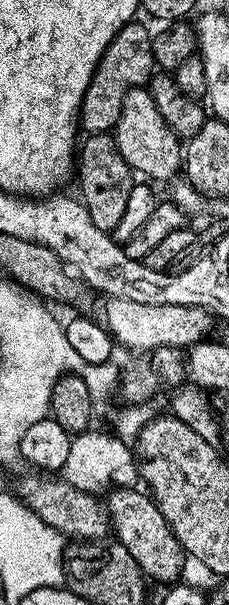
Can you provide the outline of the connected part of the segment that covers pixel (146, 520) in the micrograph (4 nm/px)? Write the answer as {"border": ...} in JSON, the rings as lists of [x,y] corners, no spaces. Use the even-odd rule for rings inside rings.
{"border":[[[136,486],[114,488],[107,493],[106,507],[112,520],[112,532],[118,543],[130,550],[130,558],[138,562],[149,581],[157,580],[158,583],[164,584],[163,586],[175,585],[183,577],[180,575],[184,572],[186,553],[174,530],[158,510],[155,500],[147,491],[139,492],[138,489]]]}

